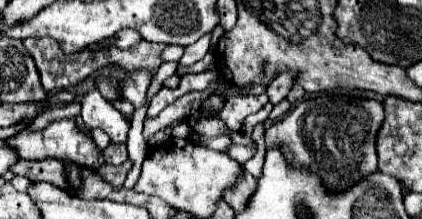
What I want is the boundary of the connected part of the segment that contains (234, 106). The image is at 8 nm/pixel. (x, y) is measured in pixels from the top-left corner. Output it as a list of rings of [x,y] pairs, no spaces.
[[[266,92],[260,94],[260,96],[234,96],[234,98],[228,98],[220,116],[222,120],[226,122],[226,126],[234,132],[240,130],[244,118],[248,114],[254,114],[258,112],[260,108],[264,108],[268,104],[268,96]]]

